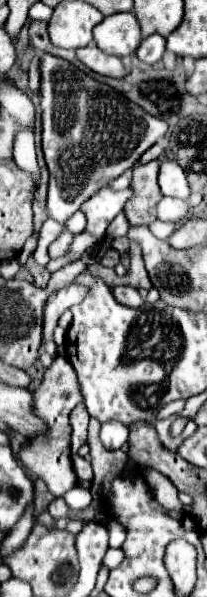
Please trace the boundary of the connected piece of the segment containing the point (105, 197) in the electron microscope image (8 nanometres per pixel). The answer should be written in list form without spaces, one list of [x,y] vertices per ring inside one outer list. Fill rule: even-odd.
[[[109,187],[99,189],[91,199],[83,203],[83,213],[87,217],[85,231],[101,243],[105,239],[105,231],[117,213],[123,211],[127,199],[131,197],[131,189],[113,191]]]

